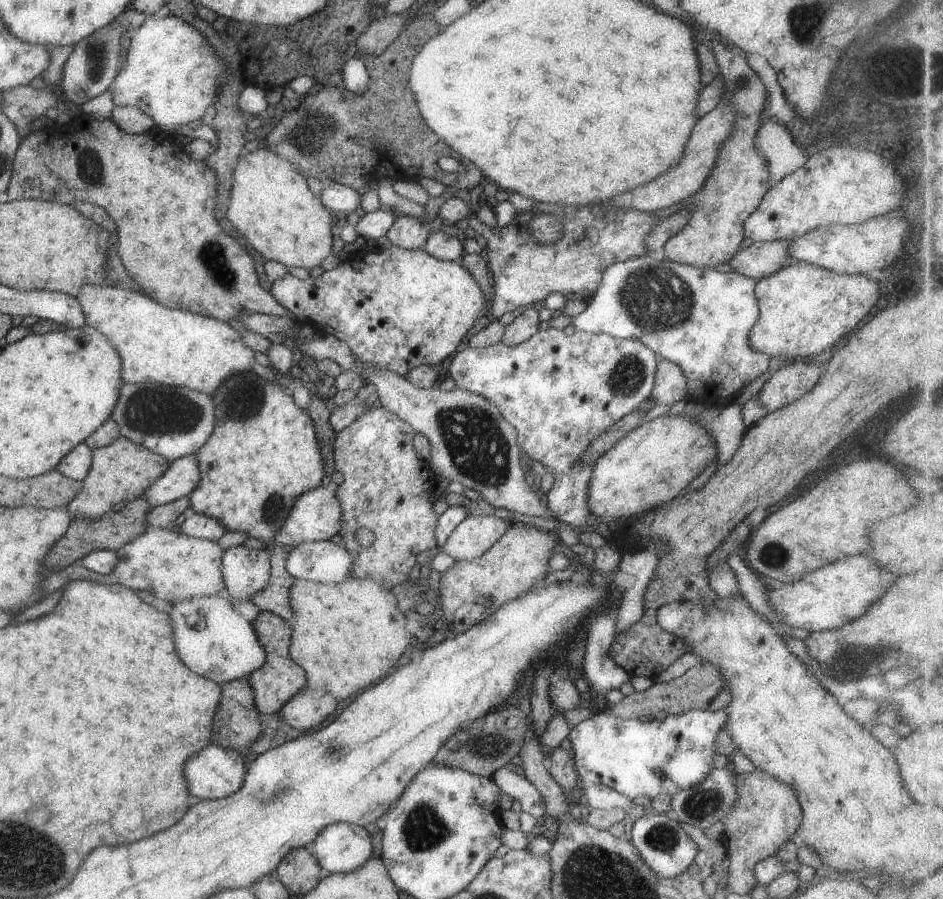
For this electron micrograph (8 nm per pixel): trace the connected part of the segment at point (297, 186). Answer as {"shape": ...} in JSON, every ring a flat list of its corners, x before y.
{"shape":[[260,145,254,151,239,156,232,175,232,187,225,216,235,230,247,239,251,248,259,252,265,260,274,260,286,267,300,266,309,270,318,266,329,253,337,250,338,244,333,234,333,216,309,191,305,177,300,175,288,160]]}

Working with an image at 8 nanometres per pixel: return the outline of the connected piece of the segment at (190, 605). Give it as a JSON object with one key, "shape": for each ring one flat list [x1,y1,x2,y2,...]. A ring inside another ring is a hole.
{"shape":[[217,595,193,597,173,603,168,615,172,622,174,650,177,650,179,660,203,678,220,685,247,677,266,661,265,651,252,624,237,614,227,599]]}

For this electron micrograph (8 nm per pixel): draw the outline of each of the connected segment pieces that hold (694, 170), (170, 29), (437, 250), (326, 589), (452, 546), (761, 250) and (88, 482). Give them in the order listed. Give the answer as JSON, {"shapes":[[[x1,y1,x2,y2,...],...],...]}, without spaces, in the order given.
{"shapes":[[[721,101,713,110,696,120,680,160,675,166,656,176,653,180,637,185,620,195,615,195,612,199,607,200,605,205,613,205,616,209,629,208,653,213,655,210,669,208,672,204,677,204,677,202,695,194,701,188,704,180,708,178,711,169,714,167,718,150,730,135,735,121,736,110,731,105,727,105,727,102]],[[168,15,163,19,147,17,132,34,125,56,125,64,118,65,118,70,108,90,111,90,112,104,115,107,135,107,145,113,158,128,171,132,173,126,199,120,203,112,213,105,218,88,224,82,225,63,215,55,213,48,201,33,189,23]],[[441,230,430,232,427,240,422,244,421,250,442,261,457,261,465,252,462,238,463,236,456,231,451,234,444,233]],[[347,577,336,585,326,585,305,579,294,579,289,589,289,604,293,613,288,653,302,668,306,676,308,692,329,693,335,700,345,700,357,690,383,678,397,658,411,645,411,635,405,631,406,619,398,609,390,590,377,586,372,580]],[[467,515,438,548,455,561,468,561,485,552,506,531,509,523,489,516]],[[789,240,757,241,741,248,728,263,733,272,758,281,790,264,789,243]],[[119,436,108,445,92,450,91,464,82,480,81,490,66,504,65,508,72,518,96,519,109,514,115,504,126,503,143,495,144,490,149,488,169,465,170,462,164,456]]]}

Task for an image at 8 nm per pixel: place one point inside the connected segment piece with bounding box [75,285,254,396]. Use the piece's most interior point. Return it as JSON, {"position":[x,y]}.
{"position":[173,347]}

